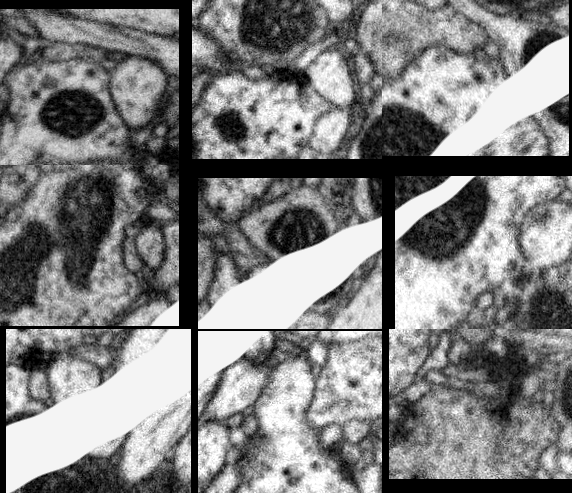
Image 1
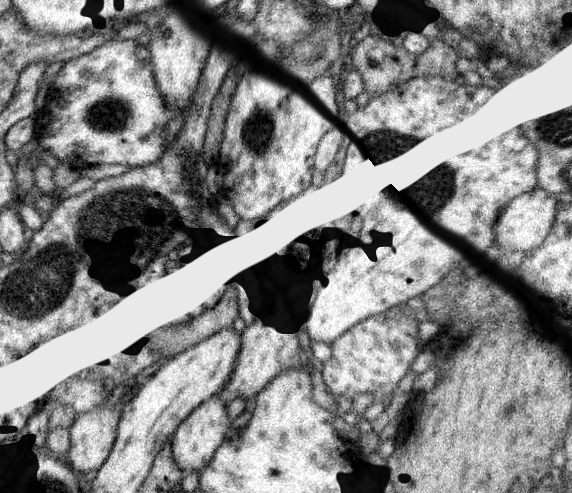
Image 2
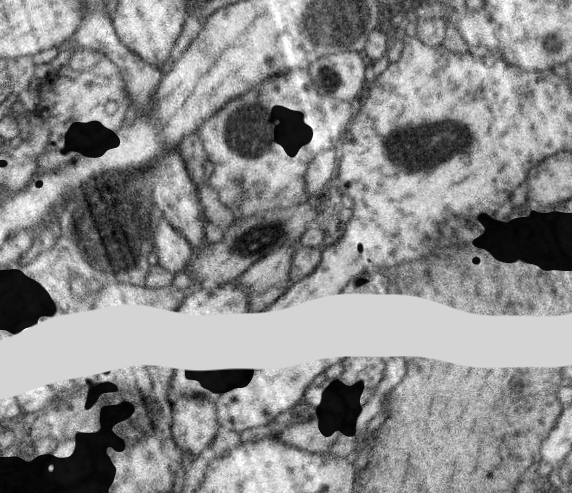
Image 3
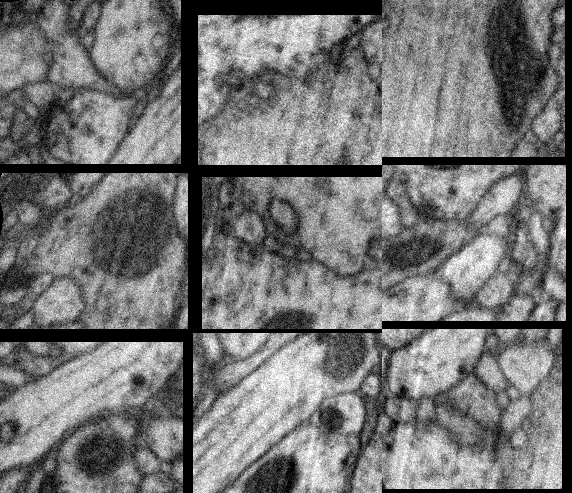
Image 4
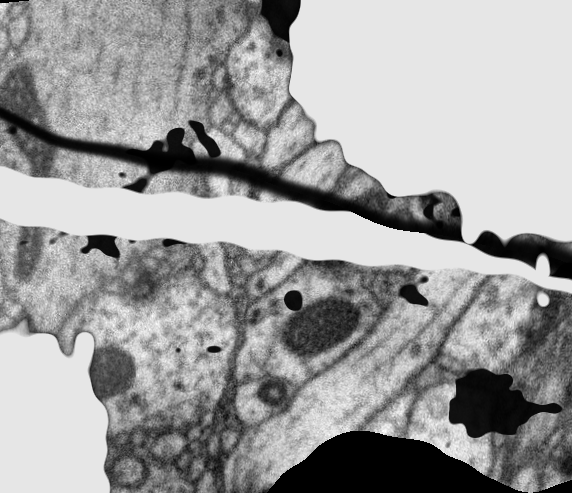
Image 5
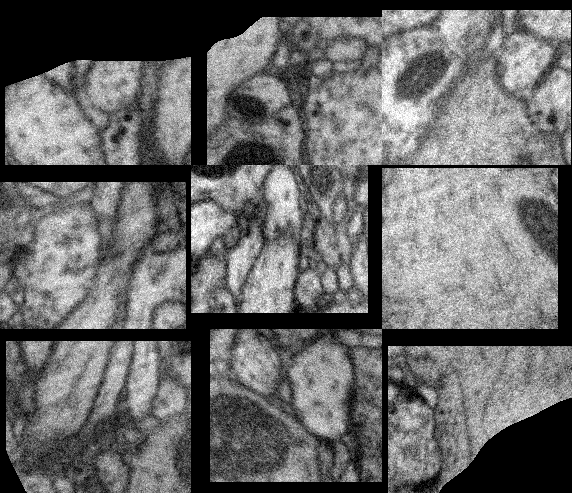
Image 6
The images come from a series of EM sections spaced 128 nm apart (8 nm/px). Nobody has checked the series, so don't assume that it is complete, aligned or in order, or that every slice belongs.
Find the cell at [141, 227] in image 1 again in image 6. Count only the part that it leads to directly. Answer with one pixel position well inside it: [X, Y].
[167, 318]

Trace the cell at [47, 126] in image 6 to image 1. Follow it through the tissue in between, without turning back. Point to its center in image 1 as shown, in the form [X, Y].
[137, 85]

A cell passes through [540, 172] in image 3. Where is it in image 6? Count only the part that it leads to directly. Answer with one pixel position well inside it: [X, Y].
[524, 60]

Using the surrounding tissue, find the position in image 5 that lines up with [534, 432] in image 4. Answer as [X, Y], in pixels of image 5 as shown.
[200, 80]

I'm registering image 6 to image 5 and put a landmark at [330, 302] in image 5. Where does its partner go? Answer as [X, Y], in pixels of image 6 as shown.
[214, 171]

